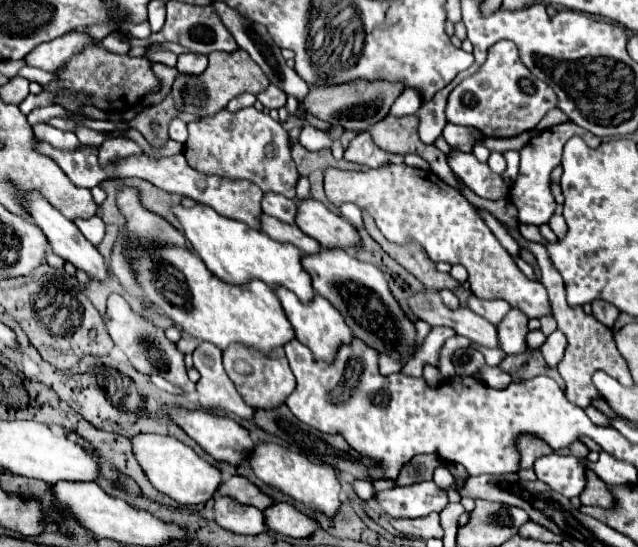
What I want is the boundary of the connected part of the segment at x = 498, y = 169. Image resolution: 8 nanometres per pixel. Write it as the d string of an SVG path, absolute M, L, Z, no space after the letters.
M492 152L492 154L490 154L490 158L488 158L488 166L490 166L490 170L492 170L492 172L502 174L502 172L506 170L506 160L504 160L502 152Z

